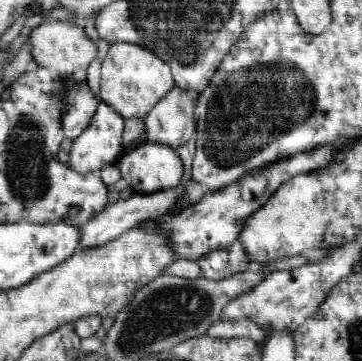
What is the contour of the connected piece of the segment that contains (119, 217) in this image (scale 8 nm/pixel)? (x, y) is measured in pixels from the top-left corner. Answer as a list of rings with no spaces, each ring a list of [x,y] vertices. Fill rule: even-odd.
[[[181,180],[179,187],[168,188],[167,191],[151,194],[136,193],[130,198],[119,199],[116,203],[108,203],[103,208],[103,211],[100,211],[94,218],[91,218],[85,225],[81,226],[79,248],[97,247],[113,241],[134,225],[138,225],[141,220],[147,220],[153,216],[161,216],[165,212],[171,211],[173,206],[177,206],[185,198],[185,195],[185,186],[183,186]]]

